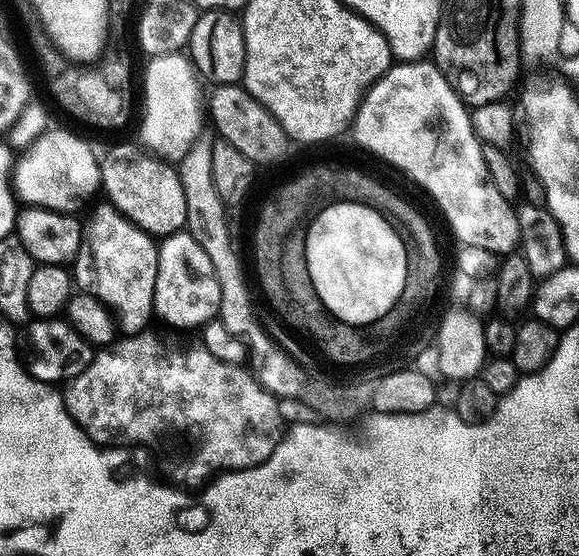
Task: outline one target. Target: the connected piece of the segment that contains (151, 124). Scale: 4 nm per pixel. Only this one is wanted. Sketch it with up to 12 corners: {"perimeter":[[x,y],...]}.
{"perimeter":[[186,54],[143,75],[137,143],[177,163],[193,145],[200,80]]}

